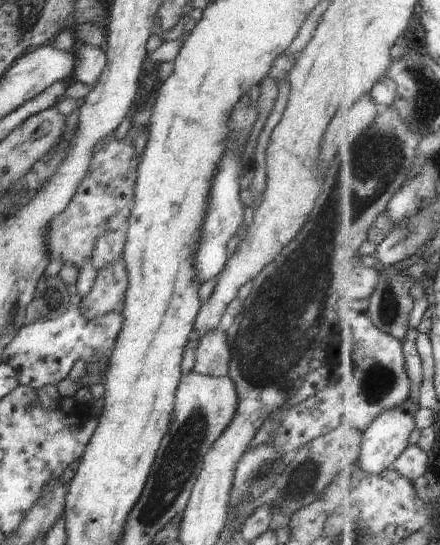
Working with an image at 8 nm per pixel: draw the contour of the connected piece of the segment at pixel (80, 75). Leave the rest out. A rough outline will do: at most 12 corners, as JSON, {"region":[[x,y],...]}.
{"region":[[76,43],[77,81],[95,86],[107,65],[97,46]]}

